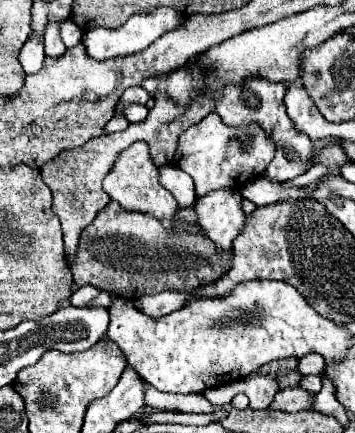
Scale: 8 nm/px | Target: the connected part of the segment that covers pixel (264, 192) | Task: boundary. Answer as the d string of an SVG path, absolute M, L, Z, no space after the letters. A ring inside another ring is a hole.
M257 176L255 180L247 182L241 188L241 196L255 202L257 206L267 206L267 204L275 204L287 198L297 200L299 196L303 196L303 188L291 188L291 190L283 190L283 186L279 182L271 182L263 176Z

